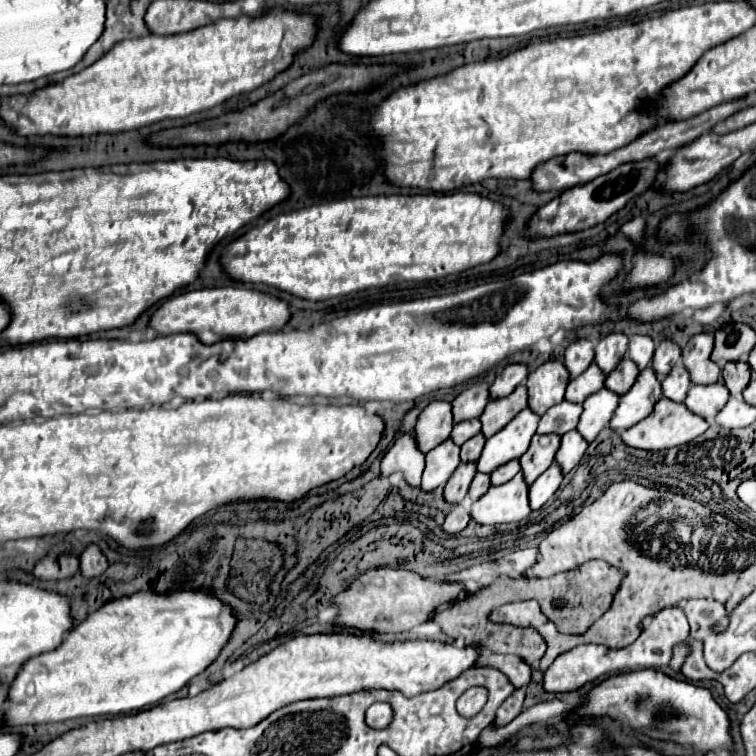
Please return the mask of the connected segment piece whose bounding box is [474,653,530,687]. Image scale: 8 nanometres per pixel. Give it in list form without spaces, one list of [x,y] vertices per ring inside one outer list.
[[[481,654],[474,667],[494,667],[506,673],[514,687],[524,687],[530,681],[530,667],[516,655]]]

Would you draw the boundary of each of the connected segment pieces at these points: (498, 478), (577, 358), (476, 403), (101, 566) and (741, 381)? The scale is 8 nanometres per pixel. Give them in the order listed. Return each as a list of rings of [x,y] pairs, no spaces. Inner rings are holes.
[[[512,459],[510,463],[500,465],[494,473],[490,473],[490,477],[492,477],[492,485],[502,485],[502,483],[510,481],[518,471],[520,471],[520,463],[518,463],[518,459]]]
[[[576,339],[568,345],[564,353],[564,365],[570,371],[570,377],[578,377],[594,361],[594,345],[588,339]]]
[[[482,381],[482,383],[476,383],[476,385],[464,389],[452,401],[454,421],[464,421],[464,419],[480,417],[484,407],[488,405],[488,401],[490,401],[490,383]]]
[[[88,545],[80,553],[80,571],[86,577],[98,577],[100,573],[104,573],[106,567],[108,567],[108,561],[98,545]]]
[[[732,361],[732,363],[726,363],[722,375],[724,375],[726,387],[730,389],[730,393],[732,395],[740,395],[744,391],[744,387],[750,383],[752,371],[750,371],[748,363],[744,363],[744,361]]]

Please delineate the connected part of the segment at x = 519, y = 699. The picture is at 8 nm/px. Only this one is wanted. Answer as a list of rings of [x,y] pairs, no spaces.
[[[516,689],[508,699],[506,703],[502,703],[502,707],[498,709],[498,715],[494,719],[496,725],[506,725],[510,723],[520,711],[522,711],[522,703],[524,703],[524,689]]]

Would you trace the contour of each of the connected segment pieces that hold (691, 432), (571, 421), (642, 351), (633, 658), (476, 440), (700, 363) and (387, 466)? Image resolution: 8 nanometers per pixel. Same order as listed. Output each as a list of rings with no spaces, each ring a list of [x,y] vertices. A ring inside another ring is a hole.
[[[662,397],[654,411],[638,421],[634,427],[622,431],[622,441],[628,445],[628,447],[636,447],[636,449],[646,449],[646,451],[658,451],[658,449],[670,449],[670,447],[680,447],[680,445],[686,445],[690,443],[692,439],[696,439],[698,435],[702,435],[704,431],[708,429],[708,421],[702,419],[700,415],[694,415],[684,403],[674,403],[666,397]]]
[[[562,401],[554,407],[550,407],[538,425],[538,433],[558,433],[564,435],[566,431],[576,429],[578,419],[582,415],[582,405],[580,403],[570,403],[570,401]]]
[[[634,335],[630,337],[630,343],[628,343],[628,357],[640,367],[640,369],[646,369],[652,361],[652,355],[654,355],[654,341],[652,337],[648,335]]]
[[[680,607],[662,609],[658,615],[654,615],[652,625],[648,625],[646,631],[640,633],[640,637],[622,649],[608,649],[606,645],[578,645],[566,653],[562,653],[558,663],[550,665],[544,673],[544,689],[562,693],[562,691],[576,691],[584,683],[594,681],[602,675],[622,673],[622,671],[638,671],[638,669],[660,669],[666,667],[672,657],[672,645],[678,641],[688,639],[688,621]],[[668,629],[668,631],[664,631]]]
[[[478,433],[478,435],[474,435],[472,439],[468,439],[464,445],[462,445],[462,463],[466,463],[466,461],[476,461],[478,457],[480,457],[480,453],[482,453],[482,447],[484,447],[484,441],[486,441],[486,437],[482,435],[482,433]]]
[[[710,333],[694,335],[686,347],[682,349],[682,361],[690,373],[692,383],[710,385],[720,379],[720,367],[710,361],[710,353],[714,347],[714,337]]]
[[[402,433],[394,445],[382,457],[382,475],[392,475],[396,471],[404,473],[404,479],[416,487],[424,471],[424,453],[418,451],[414,433]]]

